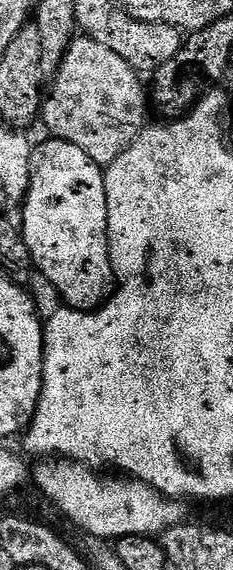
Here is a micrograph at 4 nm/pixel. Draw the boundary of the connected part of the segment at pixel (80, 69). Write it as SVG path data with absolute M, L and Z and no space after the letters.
M82 35L70 44L70 50L62 60L62 65L52 78L52 84L45 94L40 114L41 124L51 129L53 136L60 141L76 143L97 165L111 165L138 138L146 121L146 105L148 109L148 93L142 89L143 78L137 69L133 69L116 51L110 51L92 38Z

